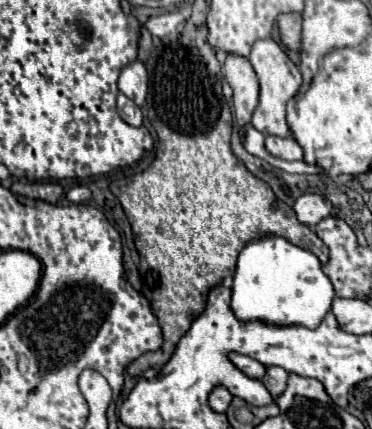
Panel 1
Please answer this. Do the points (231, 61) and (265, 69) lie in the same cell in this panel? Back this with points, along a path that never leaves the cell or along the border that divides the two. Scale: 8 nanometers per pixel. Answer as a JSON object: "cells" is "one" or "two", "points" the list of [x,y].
{"cells":"two","points":[[248,58],[259,82],[259,102],[256,110],[254,110],[251,123]]}

